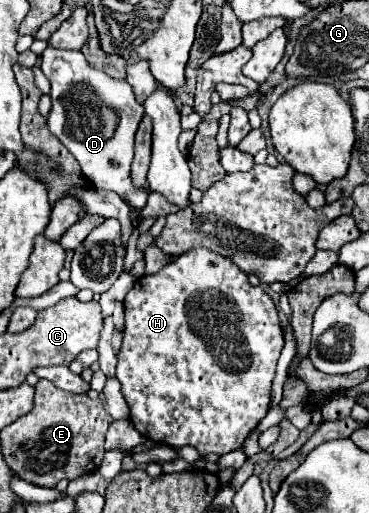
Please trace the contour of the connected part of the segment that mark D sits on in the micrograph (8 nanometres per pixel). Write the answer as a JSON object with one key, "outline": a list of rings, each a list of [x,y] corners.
{"outline":[[[48,46],[42,52],[40,68],[52,84],[52,92],[50,92],[52,110],[48,116],[50,132],[70,150],[70,154],[74,154],[74,158],[78,160],[78,164],[82,168],[82,174],[86,178],[90,178],[96,188],[112,190],[112,192],[120,194],[132,208],[140,210],[146,204],[148,190],[136,188],[132,184],[130,162],[134,156],[134,132],[136,132],[136,128],[144,116],[144,106],[136,102],[132,86],[126,80],[116,80],[116,78],[110,78],[106,72],[94,70],[86,62],[84,54],[76,52],[76,50],[56,50],[56,48]]]}

